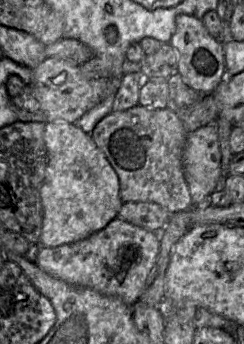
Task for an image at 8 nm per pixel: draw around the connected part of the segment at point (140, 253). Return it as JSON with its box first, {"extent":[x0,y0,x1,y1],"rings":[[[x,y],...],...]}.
{"extent":[35,217,160,307],"rings":[[[119,217],[89,237],[57,247],[41,246],[35,263],[46,273],[75,287],[91,288],[116,296],[132,307],[145,289],[160,251],[160,234],[128,223]]]}

